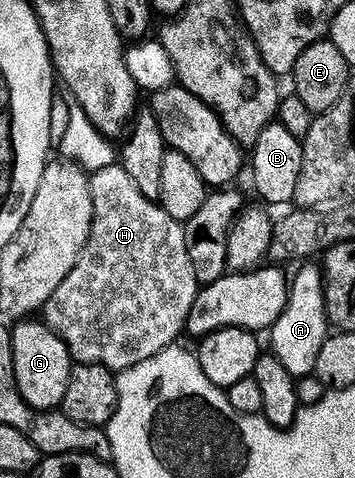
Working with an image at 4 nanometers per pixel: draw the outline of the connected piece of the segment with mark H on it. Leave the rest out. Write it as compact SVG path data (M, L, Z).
M115 162L111 166L103 166L103 170L92 172L89 176L89 189L91 190L91 206L93 207L93 221L91 222L89 237L75 262L75 266L71 266L67 278L63 278L63 282L59 282L59 286L55 286L55 294L51 294L51 298L47 298L43 309L43 319L53 332L59 334L59 338L67 346L70 357L76 363L102 364L108 368L120 370L135 366L139 362L151 358L155 353L162 352L163 349L170 347L176 341L173 339L177 335L182 335L185 319L195 302L199 285L195 278L195 270L191 270L191 258L187 255L184 223L171 218L171 214L167 214L167 210L163 210L158 201L143 198L139 186L135 186L135 182L131 182L127 170L123 170L120 163Z

